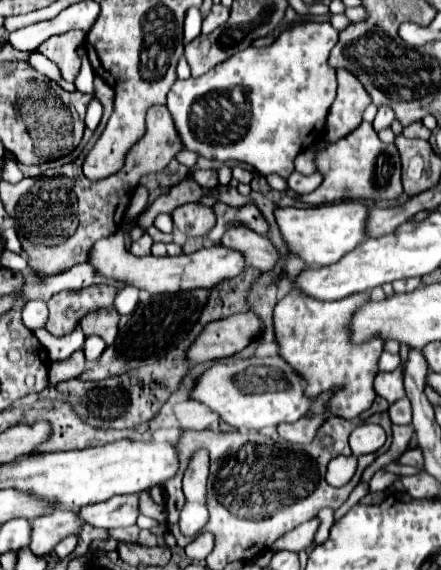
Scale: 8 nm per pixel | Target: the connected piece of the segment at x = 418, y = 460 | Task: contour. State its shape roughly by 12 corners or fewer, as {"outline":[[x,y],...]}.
{"outline":[[420,448],[406,450],[400,464],[416,466],[424,472],[424,456]]}

